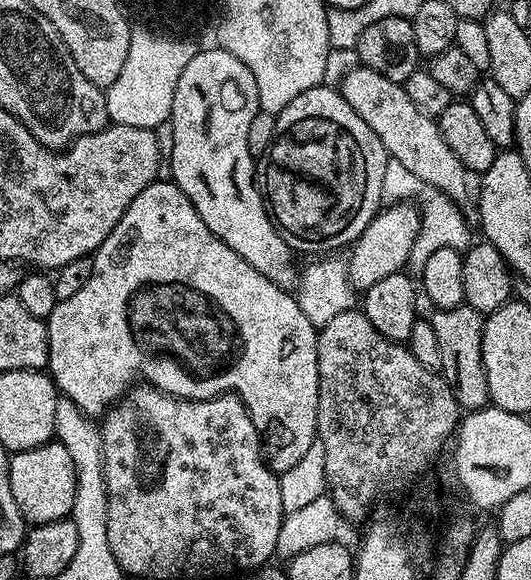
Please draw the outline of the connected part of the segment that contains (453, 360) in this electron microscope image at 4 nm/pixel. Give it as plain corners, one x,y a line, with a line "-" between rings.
466,304
452,310
435,310
432,315
429,321
433,332
437,334
437,343
441,350
441,373
449,384
460,411
482,410
491,401
481,356
484,315
478,314
472,306

